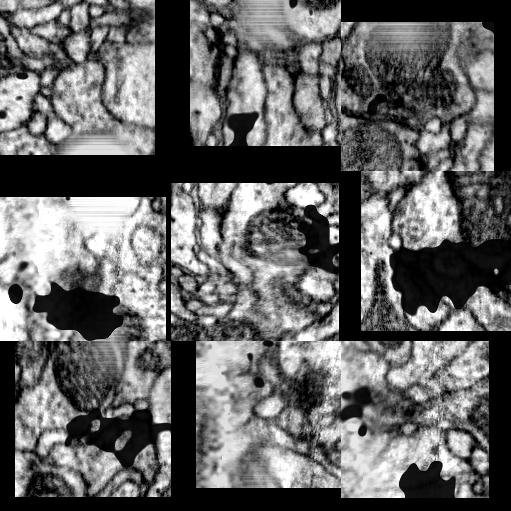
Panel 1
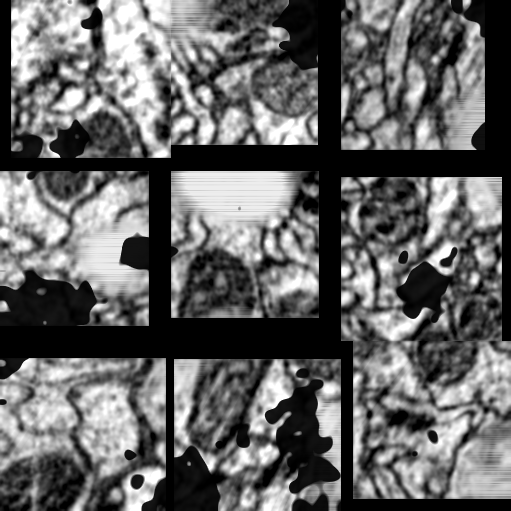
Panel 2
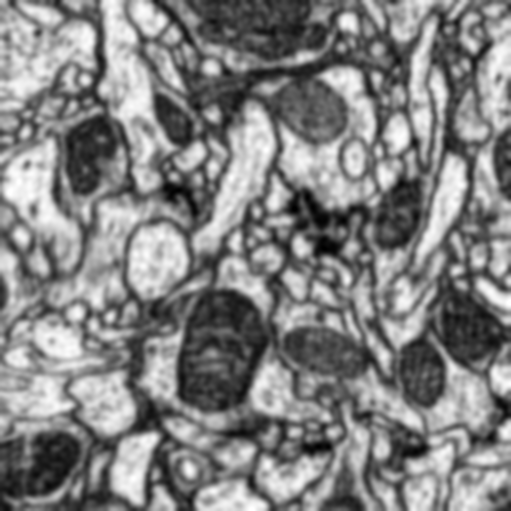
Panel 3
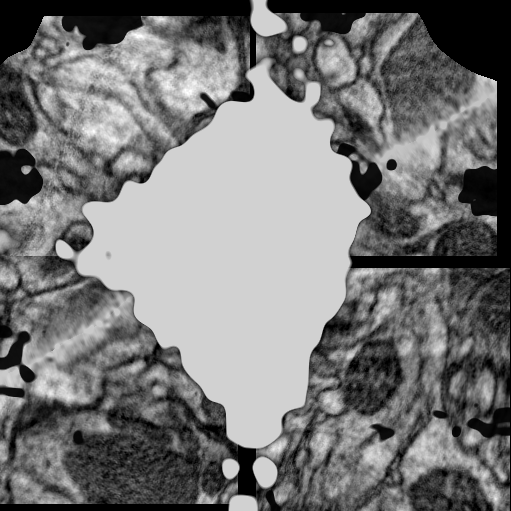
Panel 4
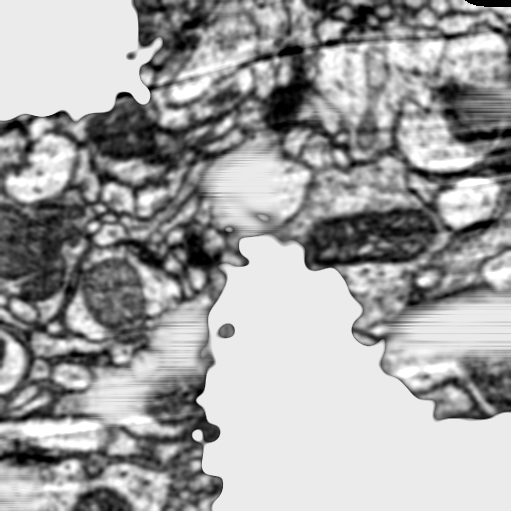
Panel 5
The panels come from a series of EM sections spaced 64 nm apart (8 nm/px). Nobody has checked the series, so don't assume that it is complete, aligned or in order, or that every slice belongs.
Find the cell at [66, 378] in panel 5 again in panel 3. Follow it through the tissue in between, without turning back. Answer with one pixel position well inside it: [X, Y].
[397, 136]

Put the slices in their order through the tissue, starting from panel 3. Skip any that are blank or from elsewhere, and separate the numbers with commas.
3, 2, 4, 1, 5

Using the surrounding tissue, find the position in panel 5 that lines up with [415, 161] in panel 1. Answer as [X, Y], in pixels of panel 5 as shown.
[120, 247]

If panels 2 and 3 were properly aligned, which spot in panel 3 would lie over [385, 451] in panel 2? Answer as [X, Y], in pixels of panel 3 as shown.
[392, 473]

